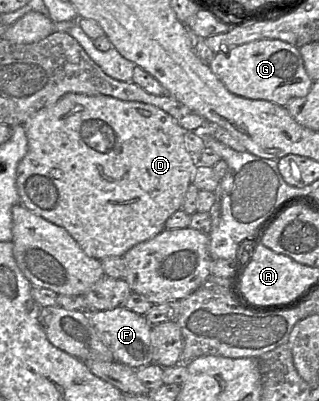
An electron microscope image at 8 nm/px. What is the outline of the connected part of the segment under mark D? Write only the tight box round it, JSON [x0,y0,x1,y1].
[17,93,198,260]

